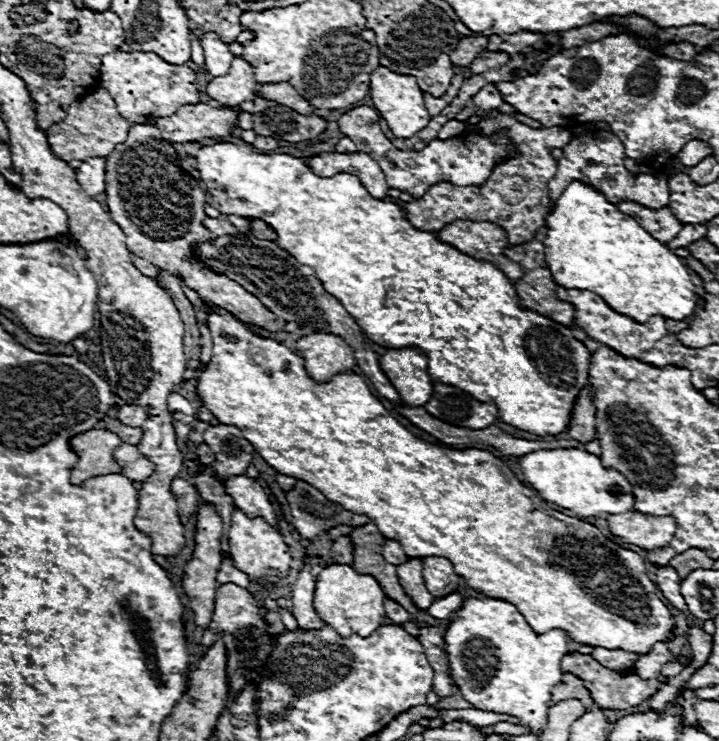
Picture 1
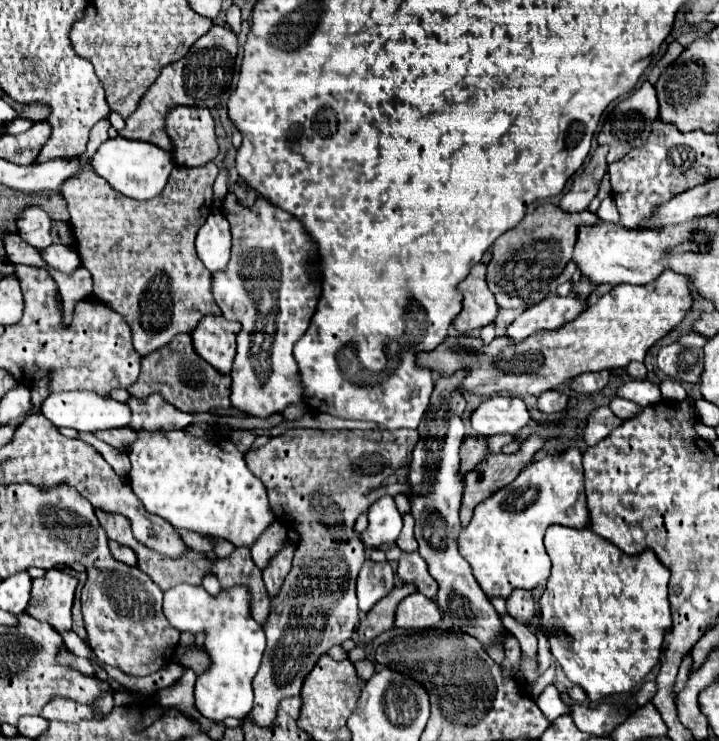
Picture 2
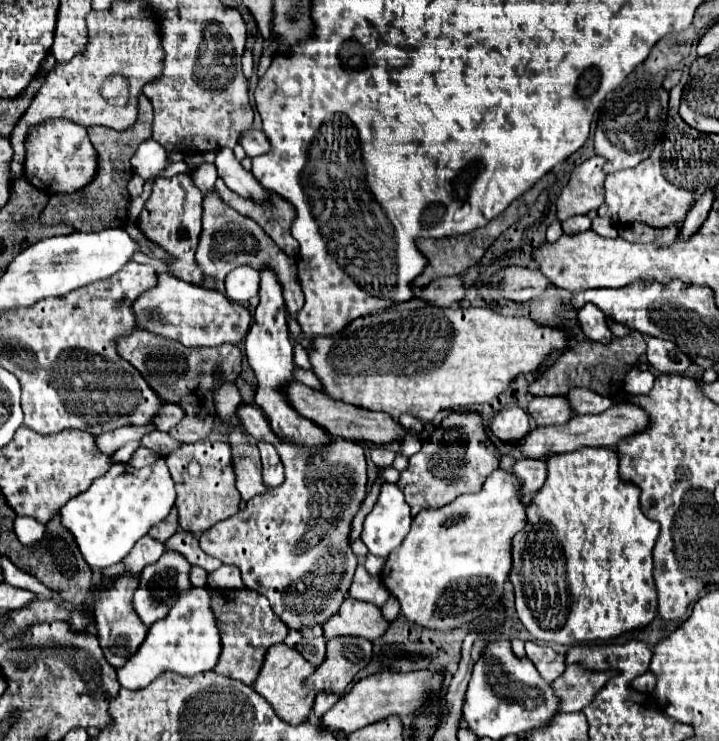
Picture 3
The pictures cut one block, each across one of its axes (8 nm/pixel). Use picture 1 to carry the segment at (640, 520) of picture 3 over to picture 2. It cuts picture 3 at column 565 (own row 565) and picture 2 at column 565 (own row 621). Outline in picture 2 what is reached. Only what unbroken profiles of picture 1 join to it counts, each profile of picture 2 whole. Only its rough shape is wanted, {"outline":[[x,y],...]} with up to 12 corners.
{"outline":[[548,526],[542,632],[592,702],[636,690],[670,572]]}

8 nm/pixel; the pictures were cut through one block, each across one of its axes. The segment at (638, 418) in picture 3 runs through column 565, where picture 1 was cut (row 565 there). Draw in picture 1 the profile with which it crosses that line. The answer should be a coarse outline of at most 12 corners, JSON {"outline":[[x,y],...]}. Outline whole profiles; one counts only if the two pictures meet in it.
{"outline":[[426,558],[424,584],[434,598],[462,584],[450,560]]}

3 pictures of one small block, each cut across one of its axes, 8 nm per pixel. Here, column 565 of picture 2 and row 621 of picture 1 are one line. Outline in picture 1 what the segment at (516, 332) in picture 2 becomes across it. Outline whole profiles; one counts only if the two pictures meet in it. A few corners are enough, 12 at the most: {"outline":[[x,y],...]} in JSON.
{"outline":[[298,572],[292,614],[302,630],[326,626],[314,610],[314,578]]}

